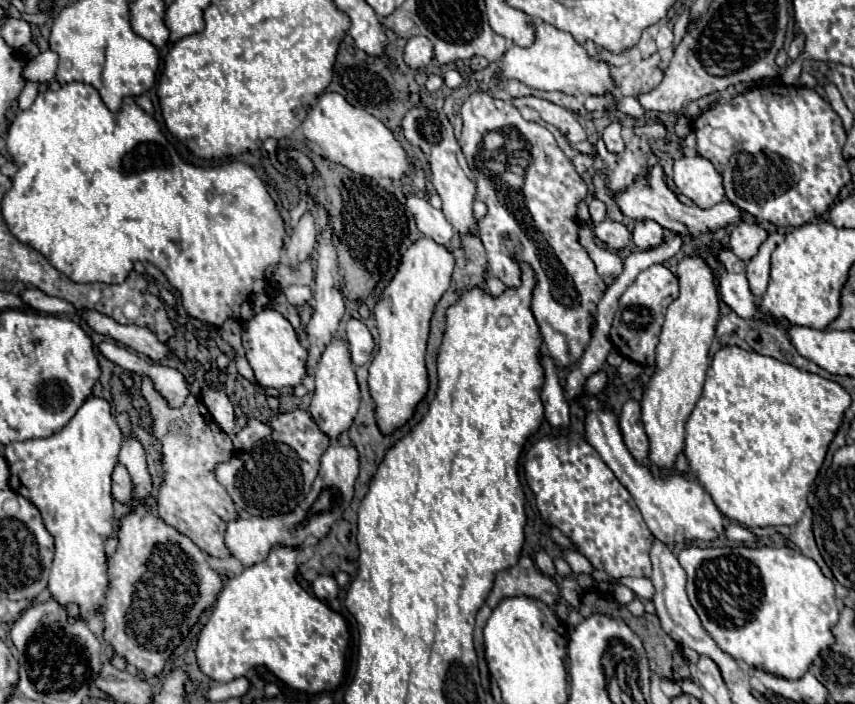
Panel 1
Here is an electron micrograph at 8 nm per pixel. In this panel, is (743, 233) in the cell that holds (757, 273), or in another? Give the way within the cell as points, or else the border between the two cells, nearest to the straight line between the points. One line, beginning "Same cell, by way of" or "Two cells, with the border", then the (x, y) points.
Two cells, with the border (747, 263), (752, 258), (754, 258), (756, 254), (758, 254), (761, 245), (768, 239), (769, 230)

